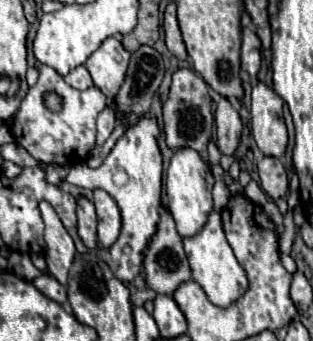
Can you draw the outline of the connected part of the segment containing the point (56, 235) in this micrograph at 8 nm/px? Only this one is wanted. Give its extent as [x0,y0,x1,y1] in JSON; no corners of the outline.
[40,200,76,286]

